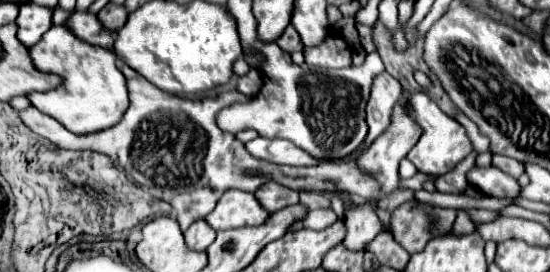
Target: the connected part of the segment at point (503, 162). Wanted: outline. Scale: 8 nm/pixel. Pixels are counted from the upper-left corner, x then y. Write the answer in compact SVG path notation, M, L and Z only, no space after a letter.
M496 155L496 157L492 159L492 165L494 165L494 167L498 167L498 169L502 169L504 173L512 175L514 179L518 179L520 175L524 175L524 173L526 173L524 163L516 161L516 159L510 159L510 157L500 157L500 155Z

